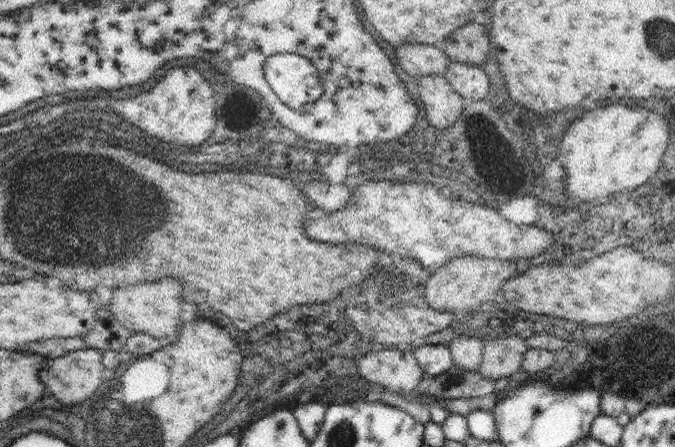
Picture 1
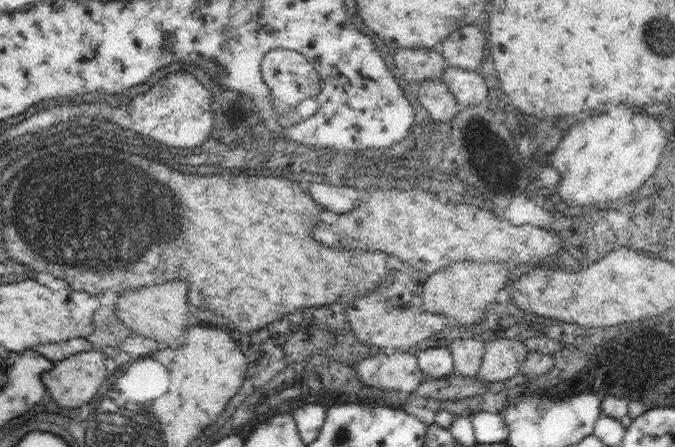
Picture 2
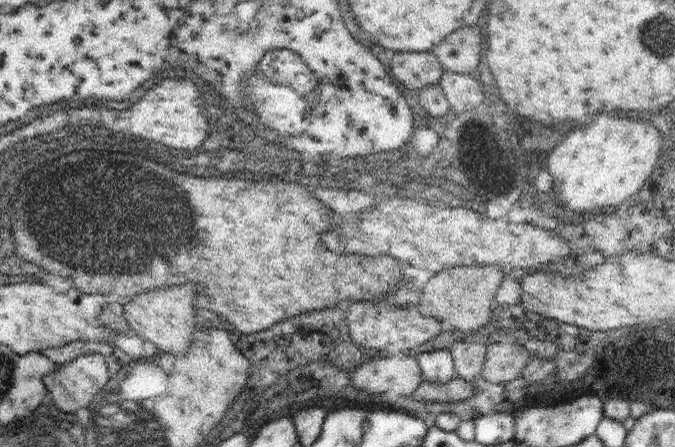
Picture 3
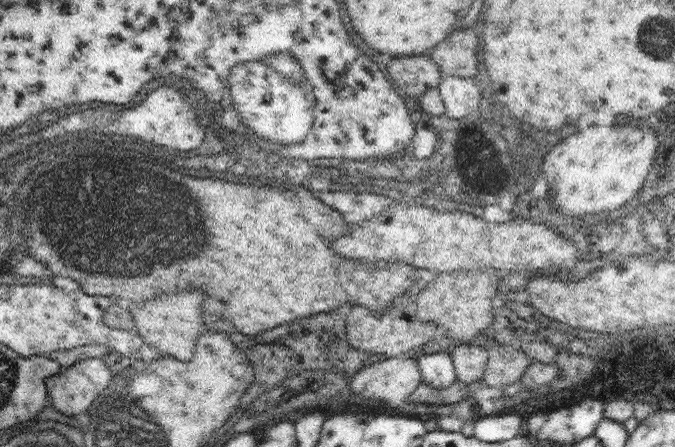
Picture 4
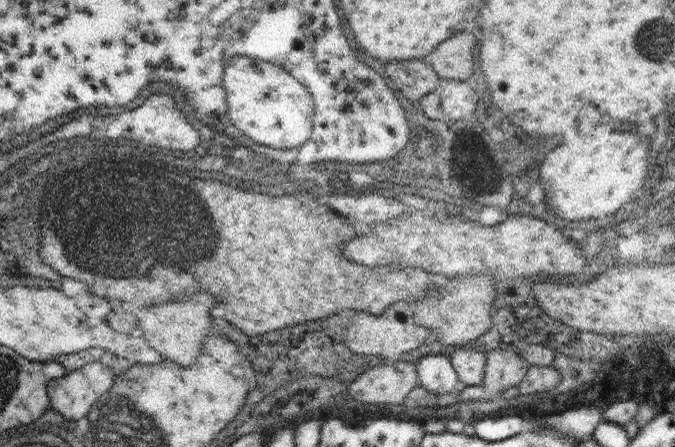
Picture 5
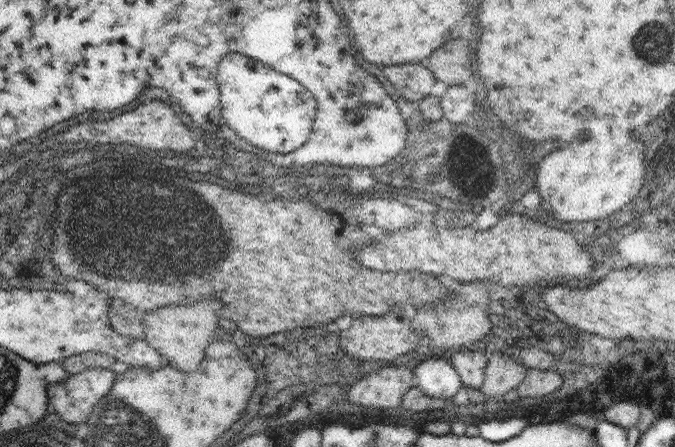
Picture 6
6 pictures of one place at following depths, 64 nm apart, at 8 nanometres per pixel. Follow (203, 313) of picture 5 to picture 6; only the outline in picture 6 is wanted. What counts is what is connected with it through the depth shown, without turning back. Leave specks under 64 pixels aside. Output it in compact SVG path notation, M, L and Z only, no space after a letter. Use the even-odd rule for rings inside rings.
M199 300L195 304L183 304L183 306L163 306L153 312L147 312L141 316L143 320L143 340L155 348L165 364L169 364L175 370L181 372L193 372L205 354L205 348L209 346L211 334L217 328L217 316L215 312L221 308L219 300Z

